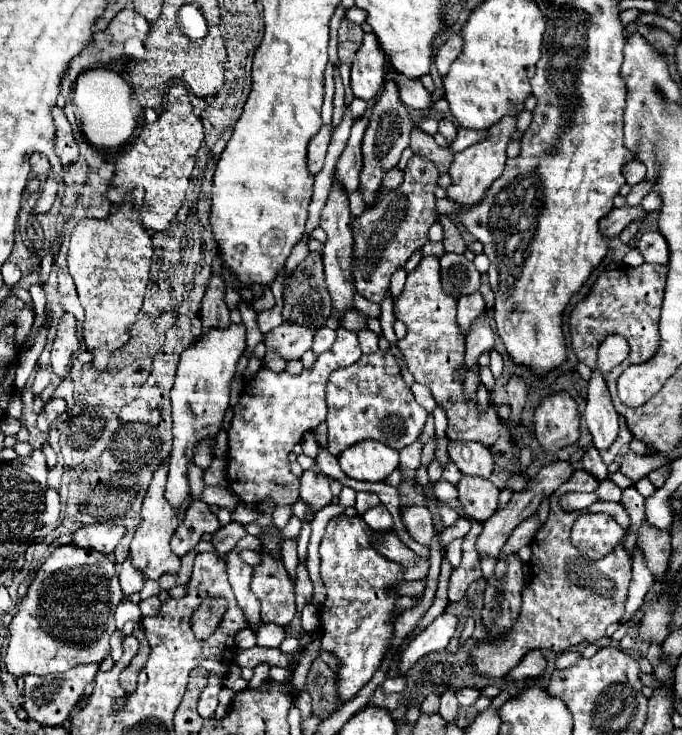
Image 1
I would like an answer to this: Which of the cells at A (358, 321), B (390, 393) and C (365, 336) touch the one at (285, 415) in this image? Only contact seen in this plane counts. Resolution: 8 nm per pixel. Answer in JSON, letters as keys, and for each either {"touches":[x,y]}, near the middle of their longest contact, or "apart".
{"A":{"touches":[348,329]},"B":{"touches":[341,367]},"C":{"touches":[358,343]}}

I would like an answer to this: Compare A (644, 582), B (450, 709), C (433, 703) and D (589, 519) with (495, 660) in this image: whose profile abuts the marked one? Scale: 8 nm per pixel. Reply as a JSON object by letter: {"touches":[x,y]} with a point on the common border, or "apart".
{"A":{"touches":[627,590]},"B":"apart","C":"apart","D":{"touches":[607,552]}}

